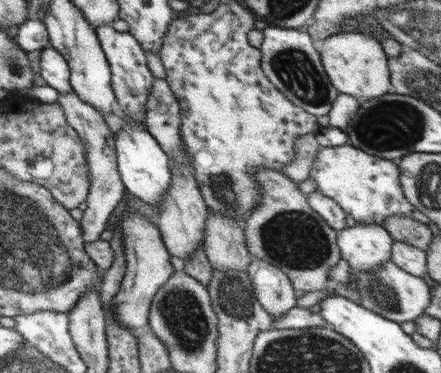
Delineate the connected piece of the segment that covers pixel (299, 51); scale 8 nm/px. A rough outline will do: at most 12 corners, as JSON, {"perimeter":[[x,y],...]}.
{"perimeter":[[267,26],[261,67],[297,107],[328,115],[338,91],[305,29]]}

